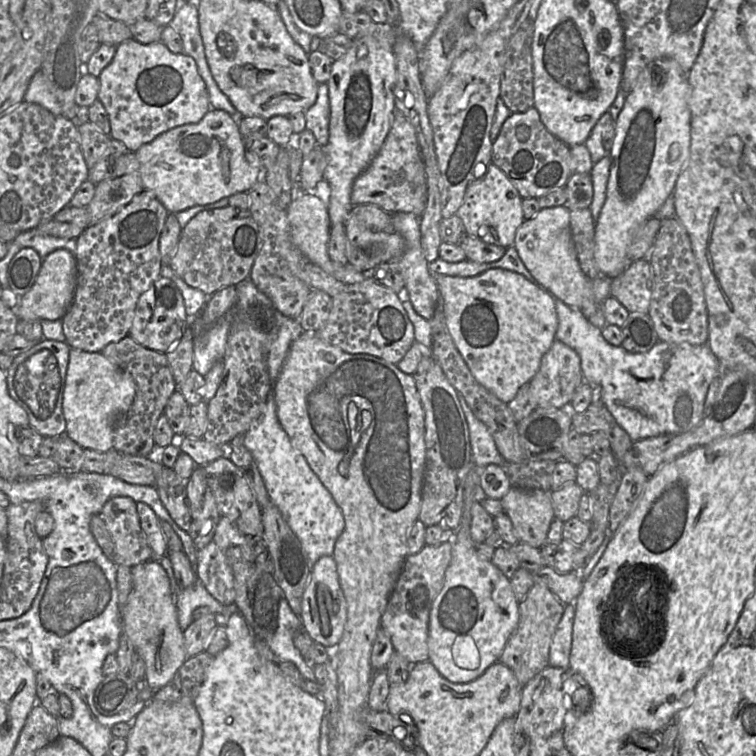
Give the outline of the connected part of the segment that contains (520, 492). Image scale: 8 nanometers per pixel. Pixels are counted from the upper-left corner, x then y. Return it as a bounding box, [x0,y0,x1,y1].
[500,486,555,548]

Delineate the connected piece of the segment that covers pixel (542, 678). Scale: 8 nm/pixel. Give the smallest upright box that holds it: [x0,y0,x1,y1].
[515,665,587,739]

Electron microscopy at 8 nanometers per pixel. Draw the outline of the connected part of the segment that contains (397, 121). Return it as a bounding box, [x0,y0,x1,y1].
[351,109,427,216]

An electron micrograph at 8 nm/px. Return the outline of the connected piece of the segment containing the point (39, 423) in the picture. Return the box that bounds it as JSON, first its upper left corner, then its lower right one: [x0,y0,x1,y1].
[7,339,71,437]

